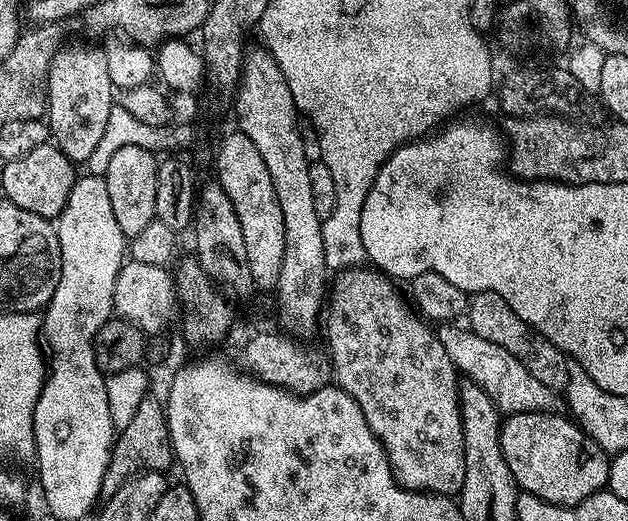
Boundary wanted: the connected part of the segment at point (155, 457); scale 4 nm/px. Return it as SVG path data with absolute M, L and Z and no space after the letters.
M154 395L145 396L133 419L129 419L129 423L118 430L105 479L101 479L99 496L103 499L111 497L117 487L124 485L130 477L136 477L139 473L163 473L170 465L173 465L173 454L171 432L167 430L167 410L160 398L158 401Z

